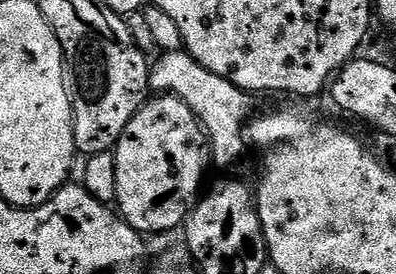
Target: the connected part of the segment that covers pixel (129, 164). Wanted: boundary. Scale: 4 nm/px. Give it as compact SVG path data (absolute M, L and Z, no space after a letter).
M158 94L131 117L123 137L117 142L116 210L127 225L146 236L173 231L176 227L178 230L203 194L208 167L211 167L211 156L207 136L195 113L191 113L179 97Z

